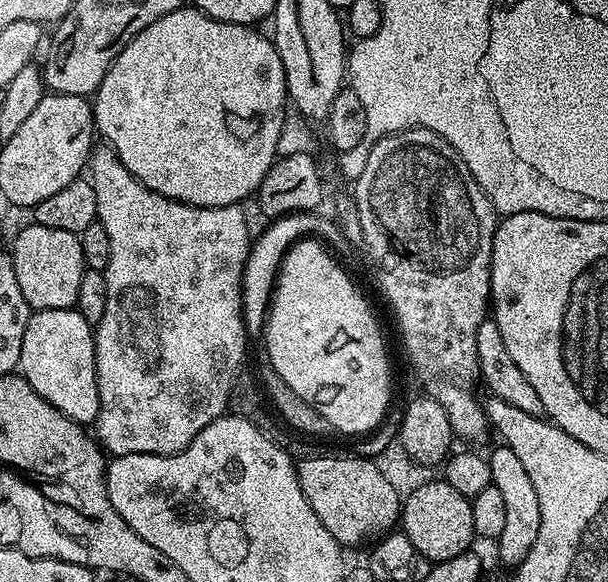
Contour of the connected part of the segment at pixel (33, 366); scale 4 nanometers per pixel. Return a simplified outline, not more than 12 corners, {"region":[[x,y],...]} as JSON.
{"region":[[77,308],[31,312],[20,375],[79,425],[97,422],[94,330]]}

